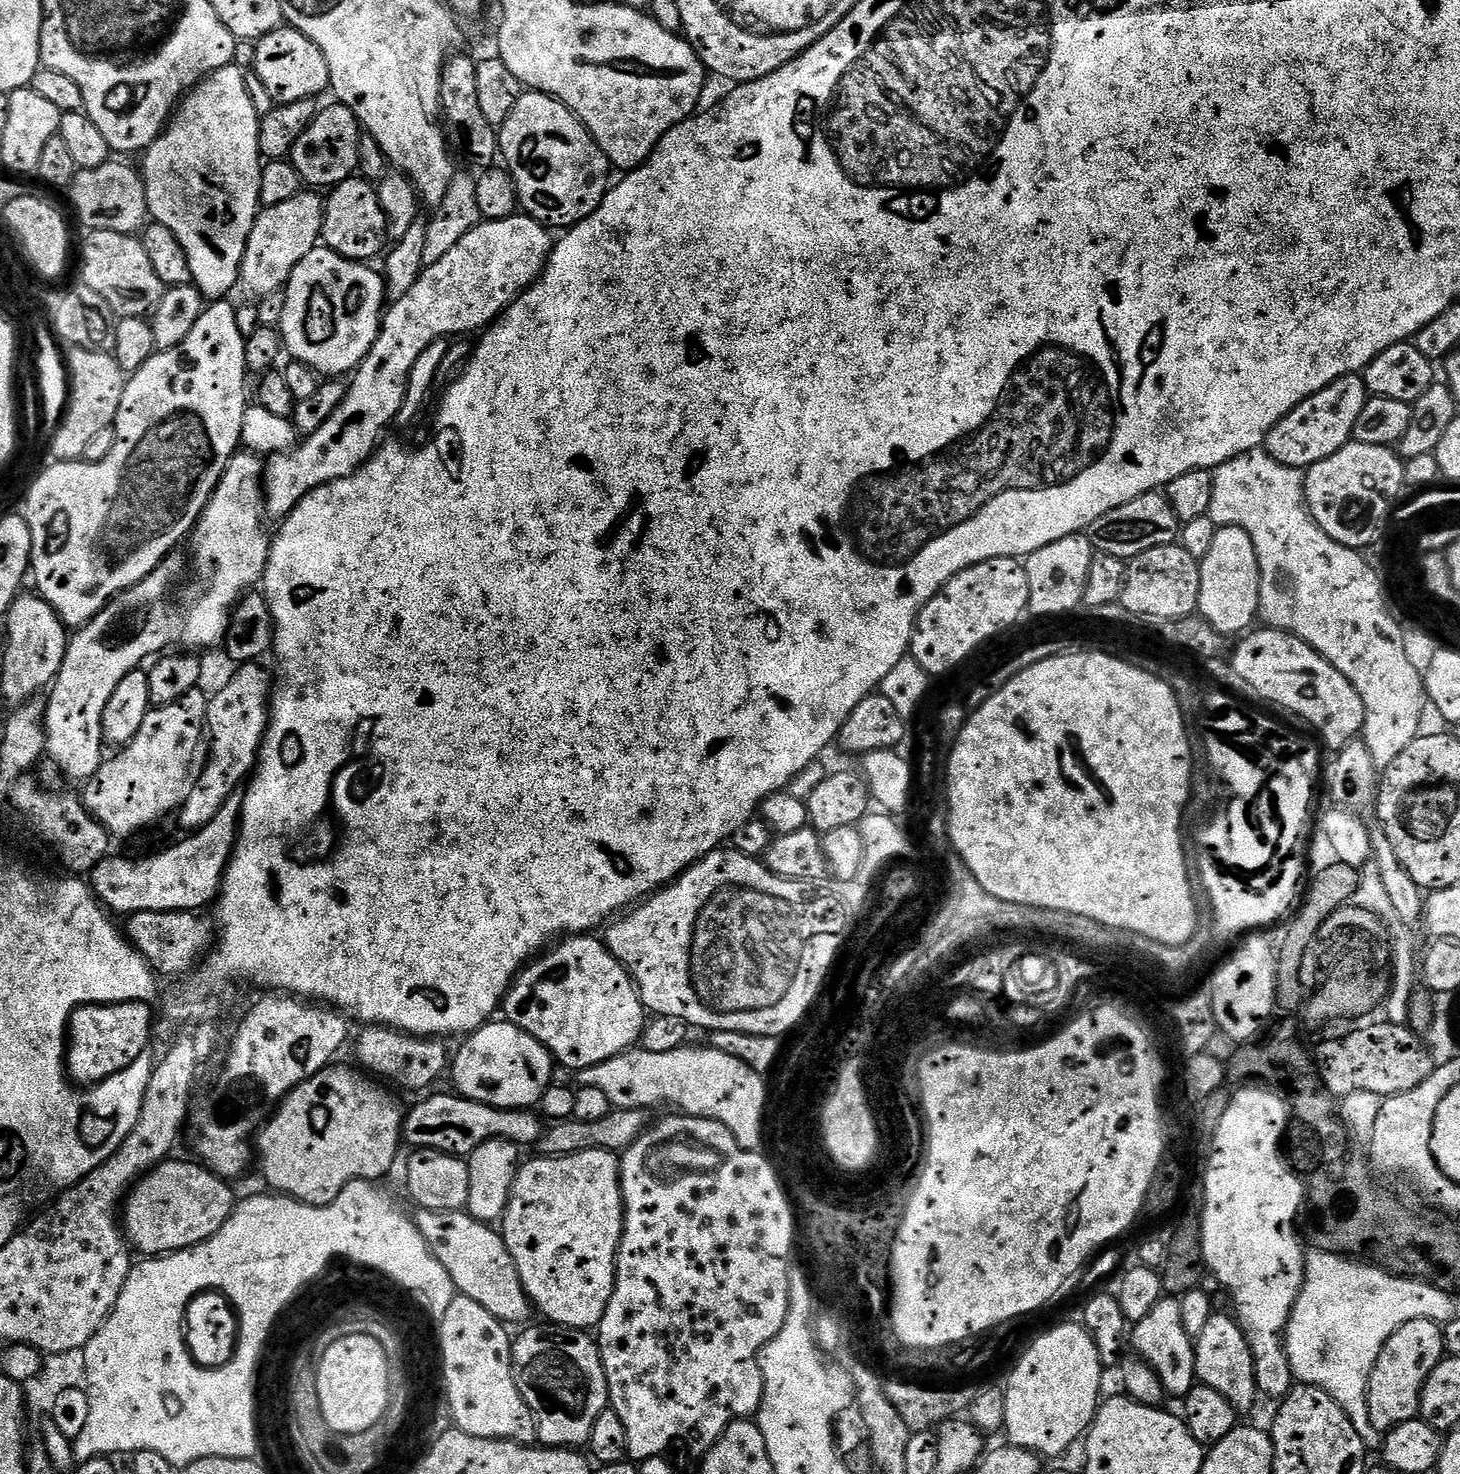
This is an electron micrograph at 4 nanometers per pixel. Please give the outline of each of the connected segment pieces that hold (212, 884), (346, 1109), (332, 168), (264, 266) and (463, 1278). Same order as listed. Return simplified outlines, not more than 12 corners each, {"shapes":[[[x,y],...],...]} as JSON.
{"shapes":[[[231,798],[185,840],[90,873],[92,895],[127,918],[213,903],[236,847]],[[355,1067],[302,1081],[254,1137],[269,1189],[379,1181],[405,1113]],[[345,104],[321,107],[290,162],[313,189],[360,167],[362,129]],[[312,190],[263,209],[239,283],[279,293],[321,243],[324,200]],[[466,1210],[416,1229],[459,1295],[505,1326],[534,1305],[503,1235]]]}

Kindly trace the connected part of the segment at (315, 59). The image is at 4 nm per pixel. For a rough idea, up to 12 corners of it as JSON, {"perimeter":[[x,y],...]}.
{"perimeter":[[297,28],[255,41],[276,104],[329,91],[326,58]]}

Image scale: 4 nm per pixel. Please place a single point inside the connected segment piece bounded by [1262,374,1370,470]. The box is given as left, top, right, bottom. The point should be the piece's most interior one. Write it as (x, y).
(1322, 425)

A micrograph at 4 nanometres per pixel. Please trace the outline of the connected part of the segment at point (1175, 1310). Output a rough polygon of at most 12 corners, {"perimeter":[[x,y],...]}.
{"perimeter":[[1179,1299],[1135,1321],[1130,1344],[1169,1397],[1195,1388],[1196,1346]]}

